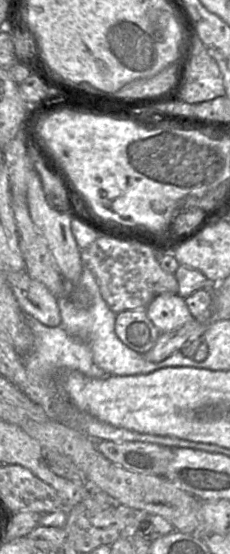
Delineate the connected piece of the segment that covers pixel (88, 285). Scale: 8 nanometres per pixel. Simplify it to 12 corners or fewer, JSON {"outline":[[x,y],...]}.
{"outline":[[85,265],[58,297],[63,329],[84,341],[108,375],[203,368],[176,351],[147,361],[115,332],[116,313]]}

